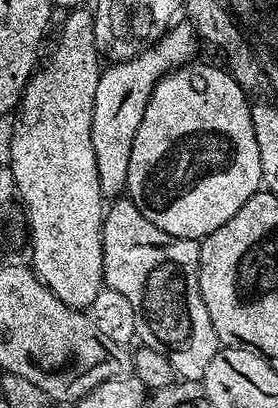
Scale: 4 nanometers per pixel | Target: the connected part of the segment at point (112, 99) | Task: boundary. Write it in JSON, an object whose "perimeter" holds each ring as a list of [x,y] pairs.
{"perimeter":[[[190,23],[172,24],[171,28],[155,44],[141,51],[128,61],[108,64],[97,79],[97,99],[93,107],[93,151],[97,159],[97,175],[104,198],[114,199],[124,196],[129,175],[129,155],[133,151],[133,139],[145,107],[153,95],[153,87],[172,69],[178,69],[192,60],[195,53],[197,34]]]}

